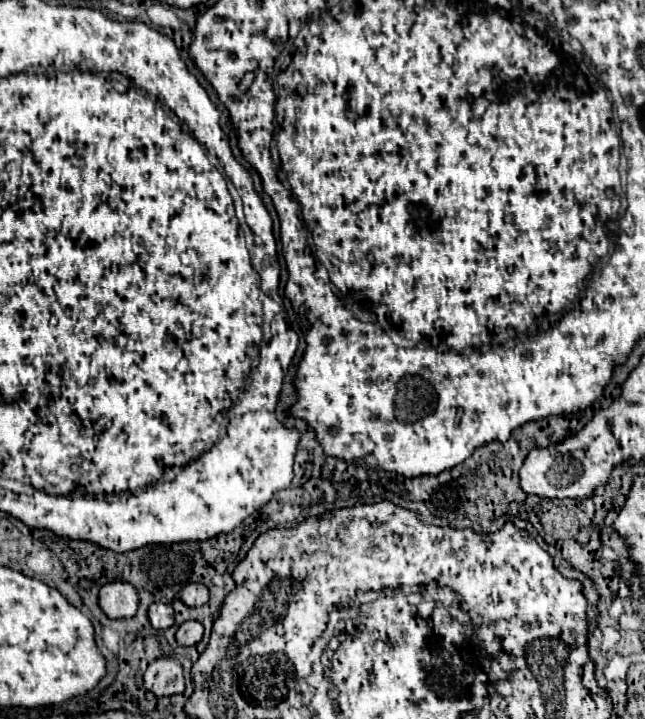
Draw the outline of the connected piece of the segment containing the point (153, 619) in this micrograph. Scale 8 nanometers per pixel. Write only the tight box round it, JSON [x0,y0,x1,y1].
[148,602,174,630]

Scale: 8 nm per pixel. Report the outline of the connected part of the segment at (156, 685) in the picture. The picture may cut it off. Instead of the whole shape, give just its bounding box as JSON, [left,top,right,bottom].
[144,658,184,696]

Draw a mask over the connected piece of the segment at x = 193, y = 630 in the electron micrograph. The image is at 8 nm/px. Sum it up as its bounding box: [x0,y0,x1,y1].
[176,620,204,646]

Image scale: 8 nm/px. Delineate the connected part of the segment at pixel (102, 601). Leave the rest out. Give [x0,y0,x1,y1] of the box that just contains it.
[98,582,138,618]

